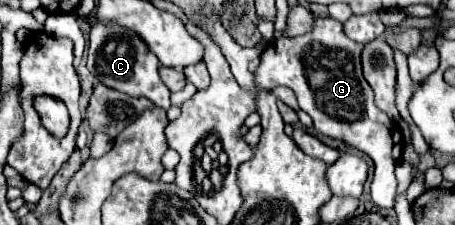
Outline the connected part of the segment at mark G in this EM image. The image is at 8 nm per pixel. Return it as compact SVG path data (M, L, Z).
M316 17L310 33L292 39L278 37L264 49L254 83L268 91L278 85L290 87L298 97L300 109L312 117L318 133L366 153L374 161L372 201L378 207L392 209L398 185L394 167L400 161L404 141L398 125L376 107L374 93L362 77L362 49L360 43L346 37L340 21L332 17Z

